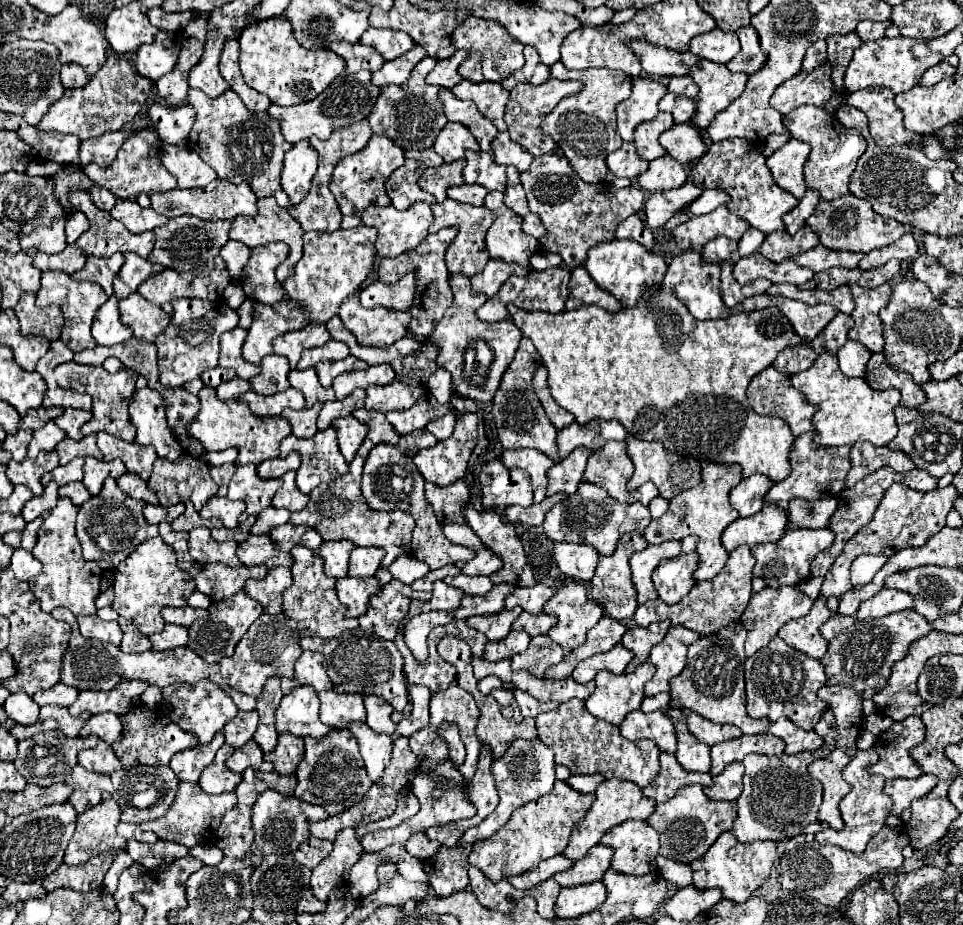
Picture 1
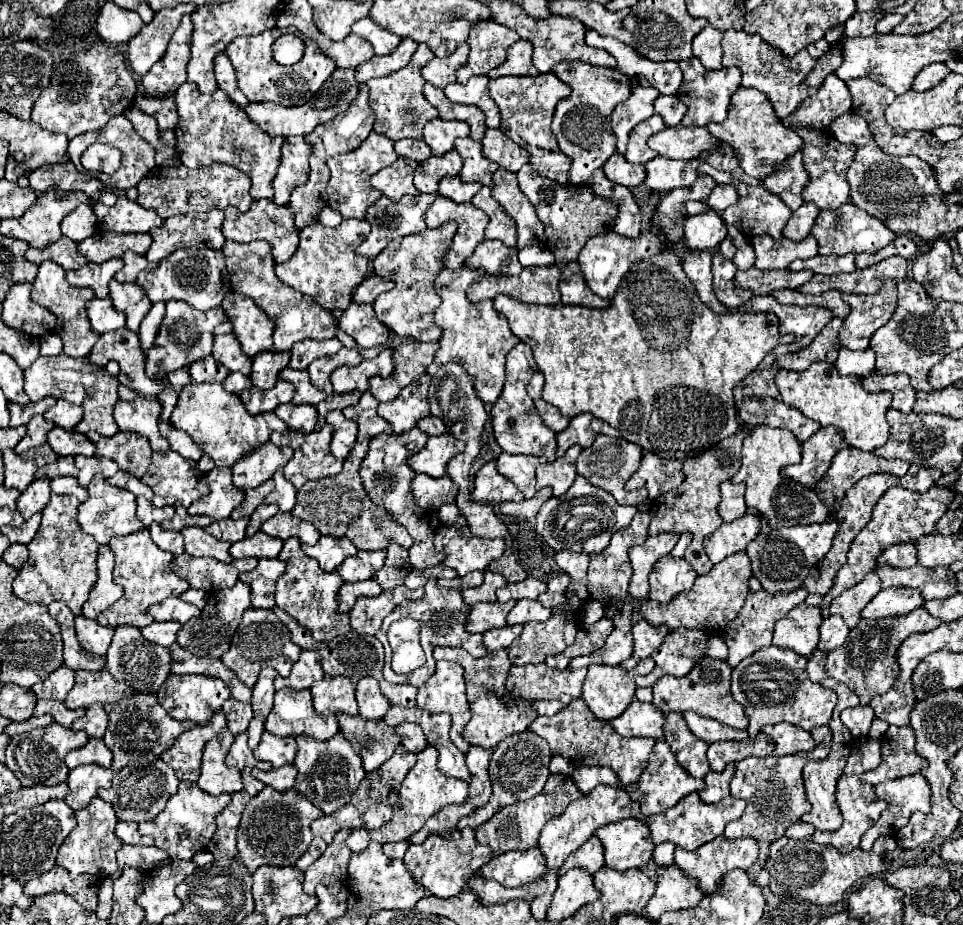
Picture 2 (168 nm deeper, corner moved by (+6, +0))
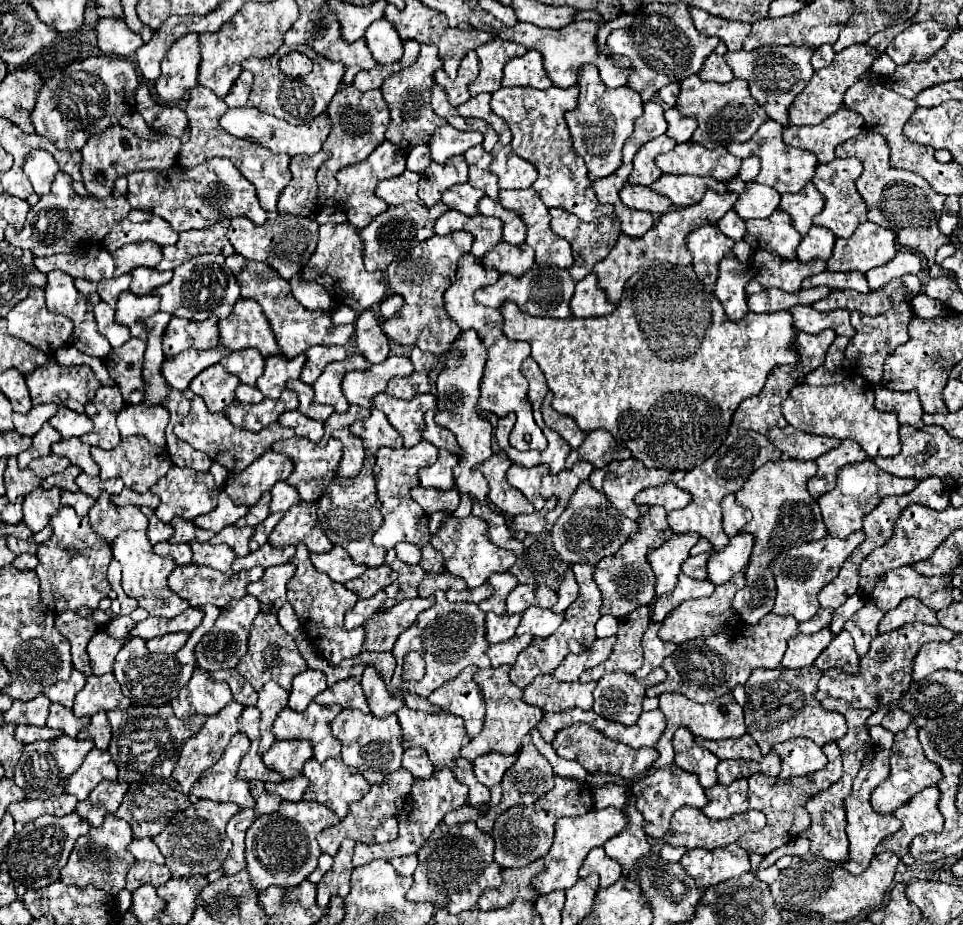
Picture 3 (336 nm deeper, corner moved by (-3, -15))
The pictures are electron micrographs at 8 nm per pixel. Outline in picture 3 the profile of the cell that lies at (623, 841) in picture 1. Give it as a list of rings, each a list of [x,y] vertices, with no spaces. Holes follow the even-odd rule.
[[[633,803],[625,807],[625,815],[629,817],[629,825],[623,833],[611,837],[603,849],[607,851],[609,857],[619,861],[623,867],[623,875],[627,877],[629,873],[635,873],[639,869],[639,863],[649,855],[651,845],[647,841],[647,835],[643,831],[643,817],[637,813]]]

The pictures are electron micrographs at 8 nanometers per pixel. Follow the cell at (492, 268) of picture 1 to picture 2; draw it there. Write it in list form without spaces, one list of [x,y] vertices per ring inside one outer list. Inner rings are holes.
[[[484,240],[466,260],[468,268],[484,268],[486,274],[518,276],[522,266],[518,262],[518,249],[500,244],[500,240]]]

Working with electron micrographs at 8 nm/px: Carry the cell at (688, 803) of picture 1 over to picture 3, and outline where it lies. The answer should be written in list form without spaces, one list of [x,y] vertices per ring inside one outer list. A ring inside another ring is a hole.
[[[681,807],[681,811],[675,811],[675,815],[671,819],[671,831],[663,839],[667,845],[673,845],[673,847],[685,847],[685,849],[703,847],[707,851],[713,851],[719,847],[727,847],[729,843],[735,843],[747,831],[761,831],[761,827],[765,827],[765,815],[761,811],[755,811],[755,809],[733,815],[729,819],[713,821],[713,819],[705,817],[701,809]]]

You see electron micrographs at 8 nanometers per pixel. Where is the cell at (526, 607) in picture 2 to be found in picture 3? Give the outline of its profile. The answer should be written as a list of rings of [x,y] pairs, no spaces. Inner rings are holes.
[[[529,607],[523,613],[521,625],[517,627],[517,635],[531,633],[533,637],[549,637],[557,631],[557,627],[563,623],[561,613],[553,613],[551,609],[537,609]]]

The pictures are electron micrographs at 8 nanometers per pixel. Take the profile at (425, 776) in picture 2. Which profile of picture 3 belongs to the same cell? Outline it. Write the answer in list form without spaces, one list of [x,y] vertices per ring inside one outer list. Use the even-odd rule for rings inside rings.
[[[439,769],[435,771],[429,779],[417,779],[411,793],[407,795],[405,799],[405,807],[403,807],[403,813],[401,813],[401,819],[399,819],[399,837],[391,843],[381,843],[381,845],[365,845],[365,843],[357,843],[355,845],[355,855],[353,855],[353,865],[359,867],[359,865],[367,865],[375,859],[393,859],[393,857],[399,857],[399,855],[413,855],[417,853],[423,843],[429,839],[429,835],[433,833],[433,829],[441,823],[441,819],[457,809],[457,807],[463,807],[467,805],[467,787],[463,783],[457,783],[453,771],[449,769]]]

